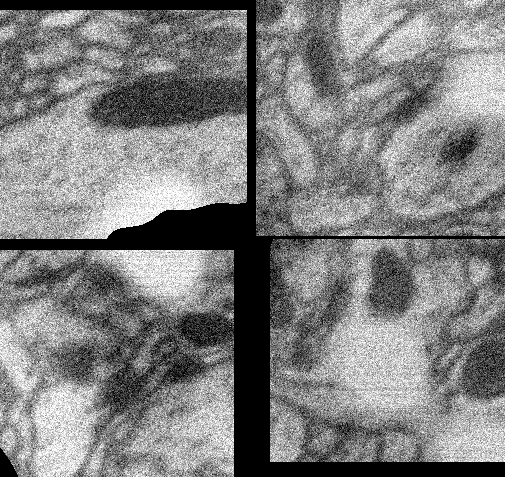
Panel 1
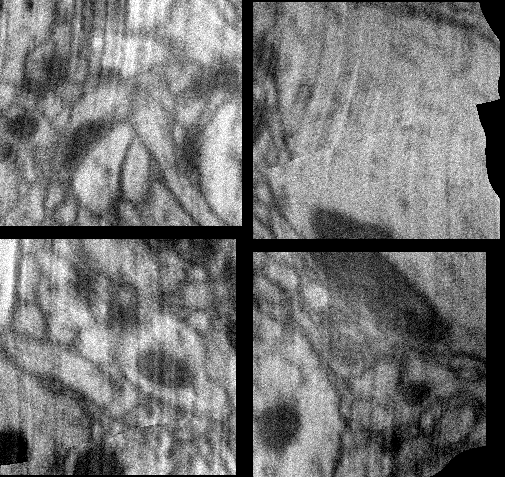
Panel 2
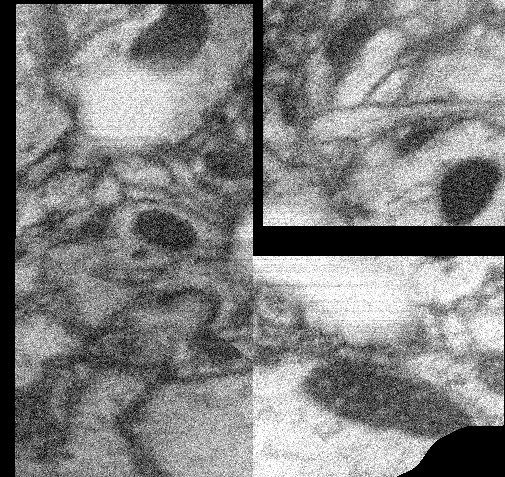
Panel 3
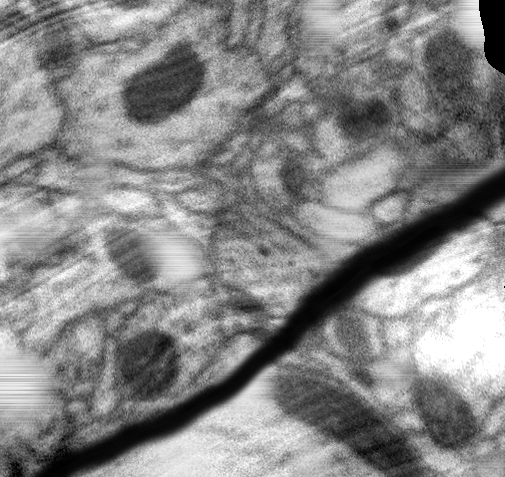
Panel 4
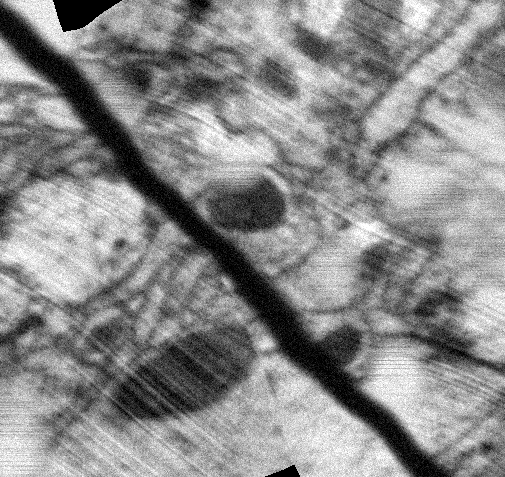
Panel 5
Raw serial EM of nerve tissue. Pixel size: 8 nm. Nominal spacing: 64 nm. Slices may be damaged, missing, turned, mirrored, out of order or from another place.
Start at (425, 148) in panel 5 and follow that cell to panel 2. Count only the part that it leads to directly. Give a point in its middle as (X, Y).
(27, 321)

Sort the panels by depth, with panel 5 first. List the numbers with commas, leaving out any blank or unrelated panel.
5, 1, 2, 3, 4

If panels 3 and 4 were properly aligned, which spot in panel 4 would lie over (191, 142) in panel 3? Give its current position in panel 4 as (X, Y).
(177, 174)

